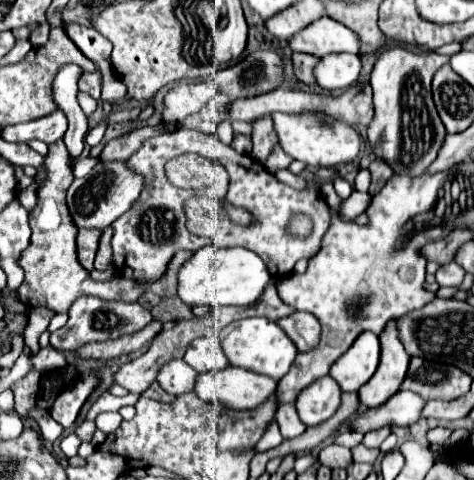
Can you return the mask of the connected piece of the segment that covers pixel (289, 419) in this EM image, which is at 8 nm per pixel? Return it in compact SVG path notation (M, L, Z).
M294 405L278 407L276 421L280 425L280 433L282 433L284 439L294 439L294 437L298 437L298 435L302 435L306 431L306 425L300 421Z

